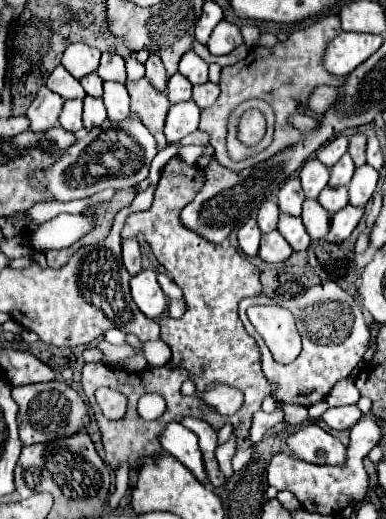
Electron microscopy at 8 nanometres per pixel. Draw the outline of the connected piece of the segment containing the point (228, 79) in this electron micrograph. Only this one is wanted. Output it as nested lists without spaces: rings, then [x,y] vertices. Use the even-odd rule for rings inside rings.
[[[329,16],[305,30],[297,30],[293,32],[285,42],[279,42],[277,46],[273,48],[263,48],[263,46],[257,46],[253,48],[245,60],[233,64],[233,66],[225,66],[223,72],[221,72],[221,94],[219,98],[215,100],[213,106],[201,110],[201,124],[199,124],[199,130],[203,132],[209,132],[211,134],[211,140],[209,144],[215,148],[215,156],[217,156],[217,162],[231,168],[235,172],[240,172],[243,168],[249,168],[249,166],[255,166],[257,162],[261,160],[267,160],[269,156],[275,156],[277,152],[281,152],[283,148],[295,144],[297,140],[301,140],[301,132],[297,132],[295,128],[289,126],[287,118],[291,114],[297,114],[297,104],[299,102],[305,102],[307,104],[307,98],[311,94],[311,90],[315,86],[321,86],[321,84],[327,84],[327,86],[335,86],[339,88],[343,84],[343,78],[337,78],[333,74],[329,74],[323,64],[321,64],[321,56],[329,44],[329,40],[333,40],[337,34],[341,32],[341,22],[339,22],[339,16]],[[249,98],[261,98],[265,102],[271,104],[273,112],[275,112],[275,138],[271,142],[269,148],[265,148],[263,152],[251,156],[251,158],[245,158],[241,162],[233,162],[227,154],[226,137],[227,137],[227,124],[229,114],[237,108],[237,104],[249,100]]]

